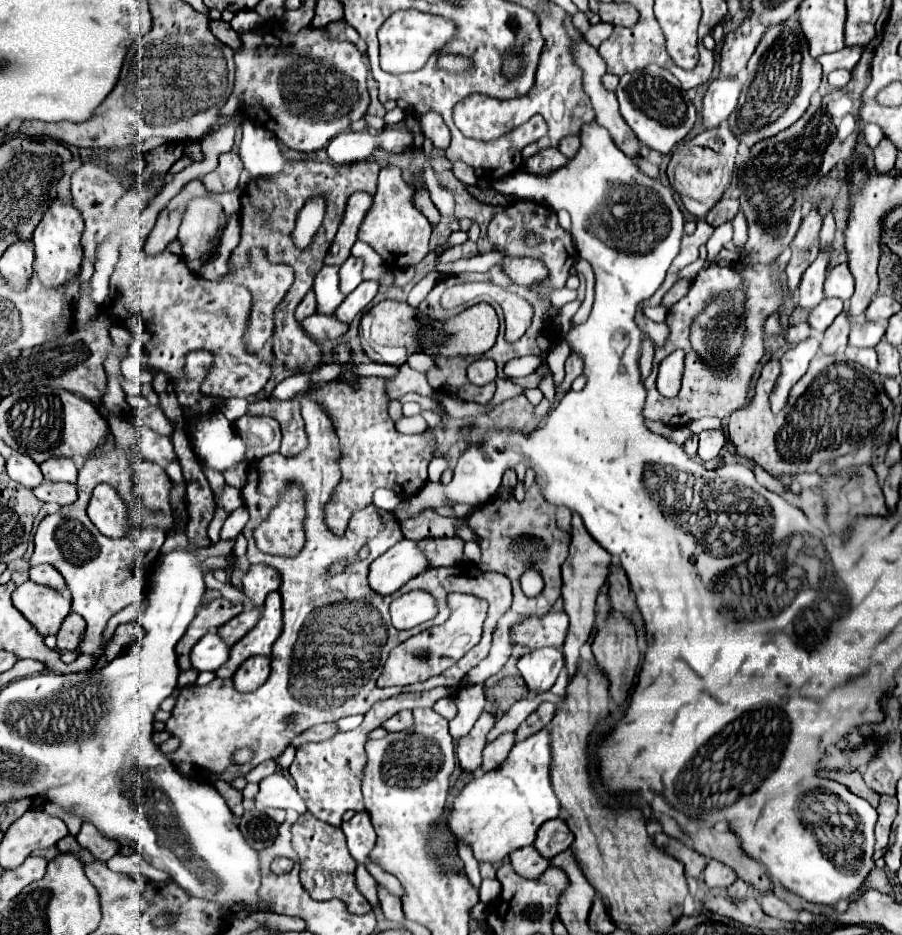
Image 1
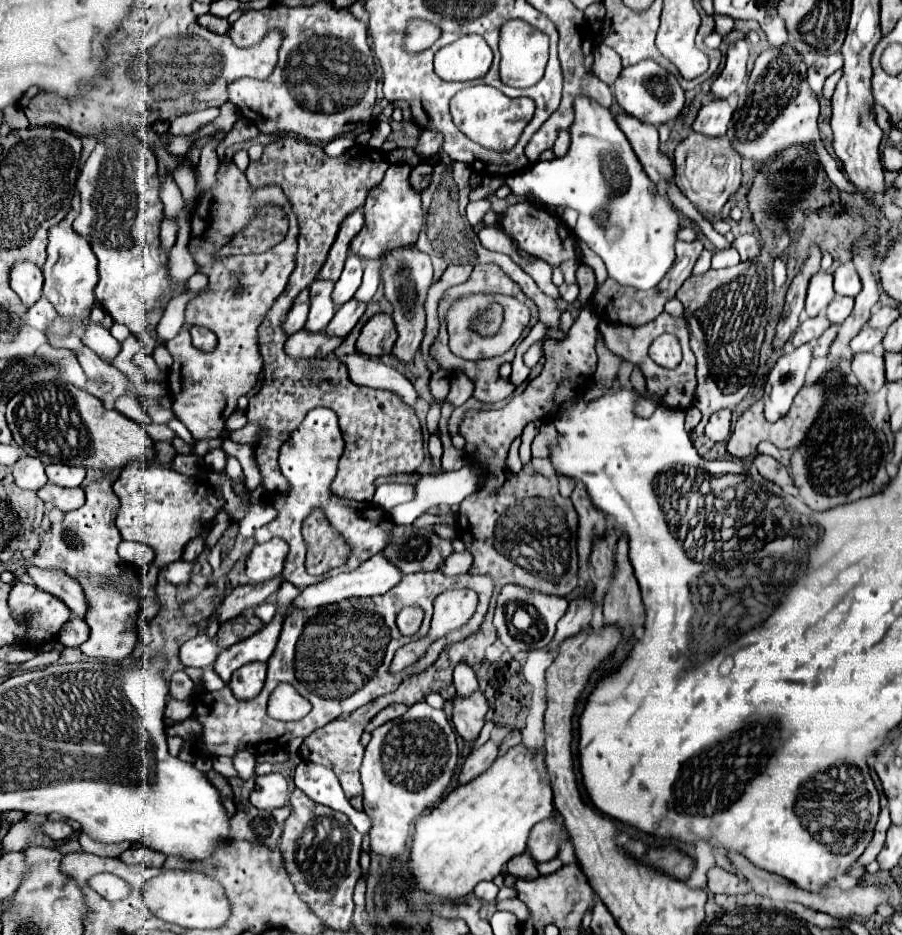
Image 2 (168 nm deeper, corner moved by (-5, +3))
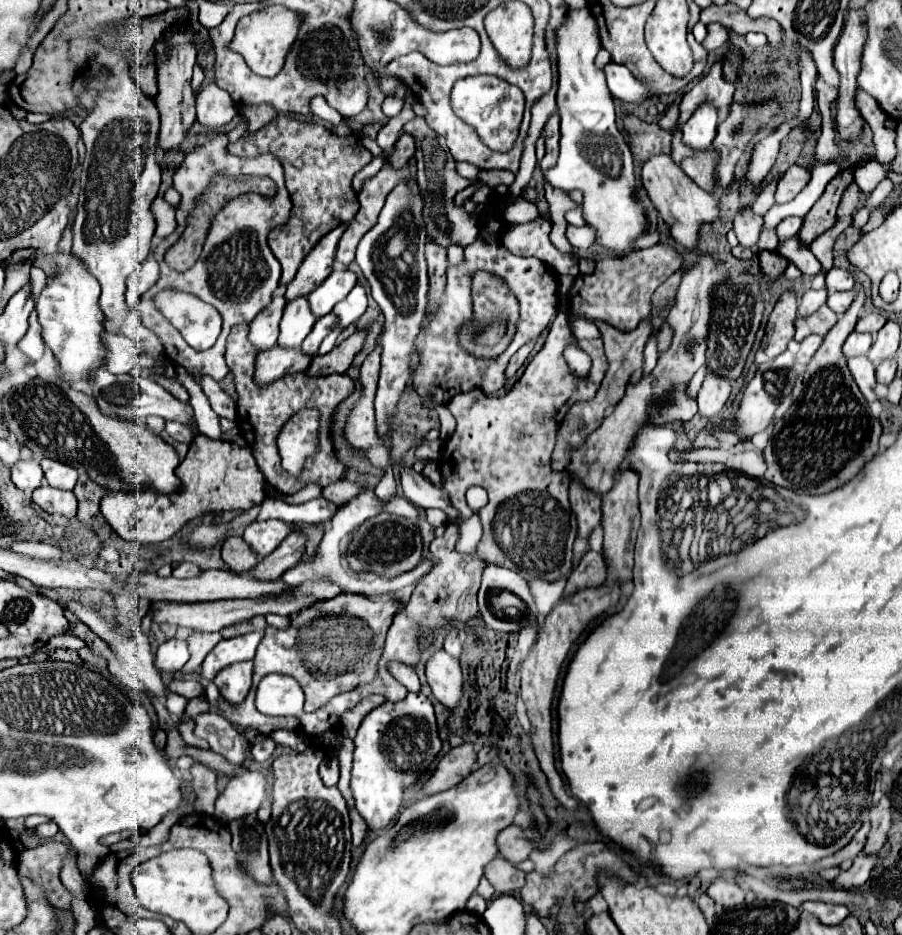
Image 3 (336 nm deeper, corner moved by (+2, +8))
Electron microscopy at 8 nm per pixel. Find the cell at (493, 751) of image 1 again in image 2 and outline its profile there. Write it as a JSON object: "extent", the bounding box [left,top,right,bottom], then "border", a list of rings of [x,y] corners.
{"extent":[459,740,501,784],"border":[[[489,740],[489,742],[485,742],[481,748],[473,750],[473,752],[469,754],[469,758],[465,760],[463,768],[461,768],[459,782],[465,784],[465,782],[477,778],[479,774],[483,774],[483,772],[495,762],[495,758],[497,758],[497,754],[499,754],[499,746],[501,746],[499,742]]]}

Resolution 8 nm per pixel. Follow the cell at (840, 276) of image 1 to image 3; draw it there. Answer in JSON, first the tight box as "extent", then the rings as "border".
{"extent":[826,267,854,291],"border":[[[832,267],[826,273],[826,287],[828,287],[828,291],[848,291],[848,289],[854,289],[854,279],[852,279],[850,271]]]}

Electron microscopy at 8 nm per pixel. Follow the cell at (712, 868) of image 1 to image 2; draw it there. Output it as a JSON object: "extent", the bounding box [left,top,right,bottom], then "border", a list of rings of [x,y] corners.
{"extent":[707,866,747,894],"border":[[[713,866],[707,872],[707,880],[709,880],[709,890],[713,894],[745,894],[747,892],[747,882],[741,876],[727,872],[719,866]]]}

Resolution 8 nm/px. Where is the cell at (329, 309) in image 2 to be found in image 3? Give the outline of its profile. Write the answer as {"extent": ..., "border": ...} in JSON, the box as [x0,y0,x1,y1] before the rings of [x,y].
{"extent":[278,297,316,347],"border":[[[298,297],[298,299],[290,301],[284,307],[284,315],[280,321],[278,345],[280,347],[300,347],[300,343],[310,333],[314,323],[316,323],[316,317],[308,309],[306,297]]]}

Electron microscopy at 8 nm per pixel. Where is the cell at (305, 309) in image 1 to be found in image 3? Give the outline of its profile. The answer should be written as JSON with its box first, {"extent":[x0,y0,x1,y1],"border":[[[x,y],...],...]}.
{"extent":[248,295,286,351],"border":[[[282,295],[274,297],[272,303],[260,311],[260,315],[256,315],[256,319],[250,323],[250,333],[248,333],[248,341],[258,349],[258,351],[266,351],[268,347],[276,345],[278,333],[280,333],[280,319],[284,313],[284,305],[286,299]]]}

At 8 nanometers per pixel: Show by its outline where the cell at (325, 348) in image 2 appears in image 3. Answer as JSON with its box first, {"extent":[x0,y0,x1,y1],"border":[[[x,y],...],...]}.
{"extent":[254,345,312,387],"border":[[[276,345],[276,347],[256,355],[254,383],[264,387],[284,375],[302,373],[308,369],[310,361],[312,361],[312,357],[304,355],[300,349],[286,349],[286,347]]]}

